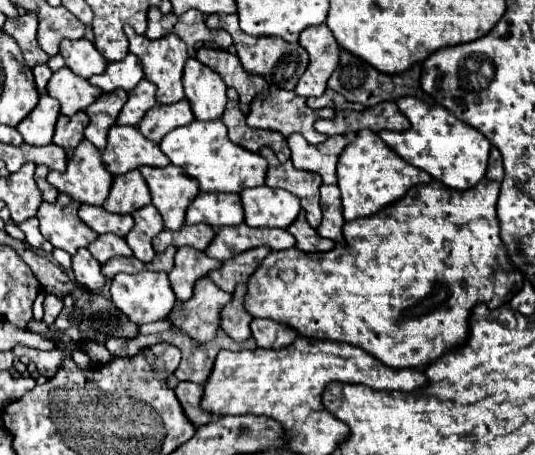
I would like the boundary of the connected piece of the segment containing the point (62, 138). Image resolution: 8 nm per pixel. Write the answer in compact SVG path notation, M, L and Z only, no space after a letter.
M81 111L81 113L75 113L71 117L65 117L65 115L59 115L57 119L57 127L55 127L55 137L53 137L53 143L63 147L67 151L67 157L71 159L73 157L73 149L79 145L79 141L83 139L83 131L87 127L89 119L87 115Z

